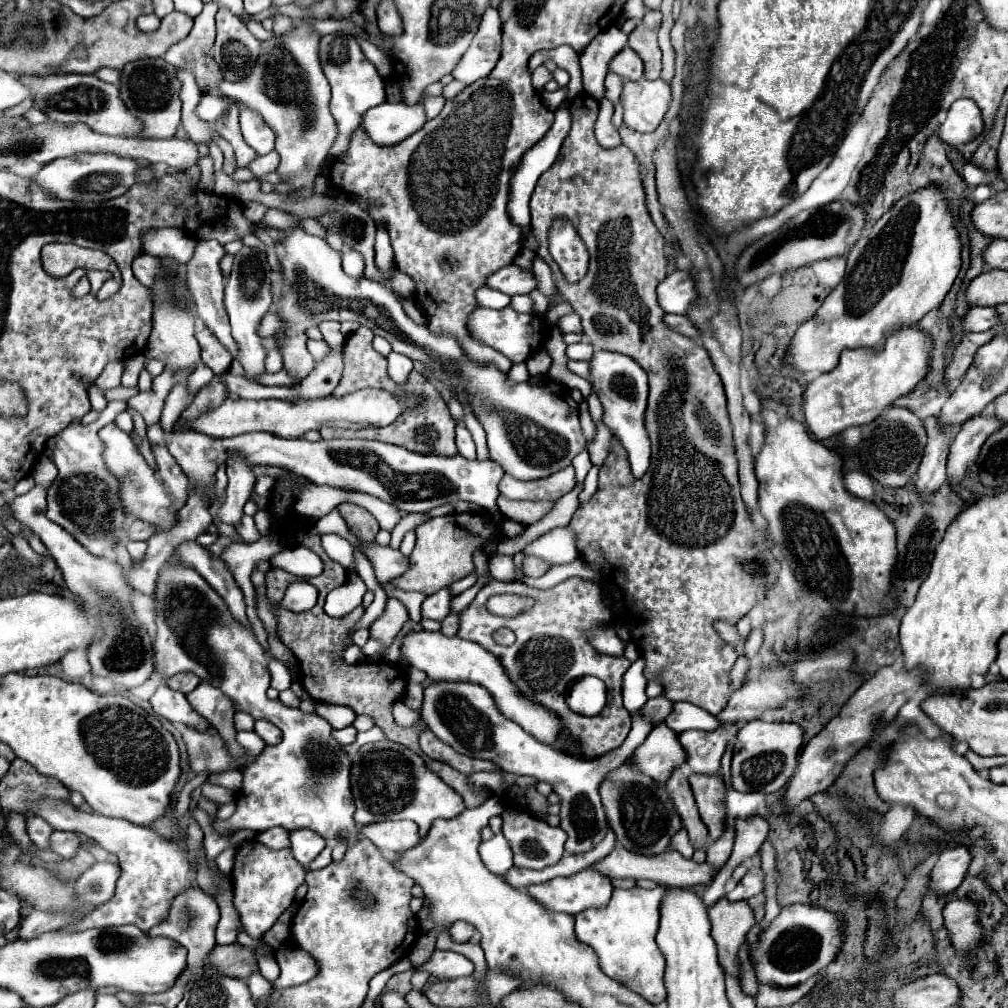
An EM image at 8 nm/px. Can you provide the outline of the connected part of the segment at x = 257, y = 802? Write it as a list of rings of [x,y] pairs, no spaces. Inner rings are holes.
[[[169,561],[165,569],[159,573],[155,603],[157,603],[155,647],[159,651],[159,659],[163,655],[163,661],[165,661],[163,675],[171,677],[183,671],[195,673],[199,679],[219,687],[237,705],[237,711],[247,711],[255,719],[271,721],[283,731],[283,739],[279,745],[265,747],[265,751],[255,759],[255,763],[243,769],[243,787],[237,793],[237,811],[227,821],[213,821],[211,827],[223,837],[229,837],[239,829],[261,833],[271,827],[283,827],[287,831],[305,827],[319,833],[325,841],[333,841],[341,837],[347,841],[347,845],[353,845],[357,841],[357,831],[355,831],[355,821],[353,821],[355,805],[353,805],[351,789],[349,789],[351,761],[347,753],[343,751],[343,747],[331,737],[331,725],[325,719],[321,719],[317,713],[307,715],[301,709],[285,707],[281,701],[271,701],[267,697],[265,691],[267,691],[269,671],[267,671],[267,657],[265,657],[263,647],[257,643],[249,627],[235,623],[223,599],[209,587],[209,583],[195,569],[183,563]]]

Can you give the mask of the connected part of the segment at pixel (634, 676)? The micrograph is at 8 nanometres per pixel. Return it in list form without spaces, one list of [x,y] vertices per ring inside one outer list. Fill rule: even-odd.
[[[637,659],[623,675],[623,705],[629,713],[637,713],[645,705],[645,685],[647,679],[643,677],[643,659]]]

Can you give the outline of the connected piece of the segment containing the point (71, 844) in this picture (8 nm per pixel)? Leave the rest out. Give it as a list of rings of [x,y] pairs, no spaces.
[[[53,831],[49,843],[51,843],[51,851],[61,855],[63,859],[73,857],[81,845],[77,833],[67,833],[67,831]]]

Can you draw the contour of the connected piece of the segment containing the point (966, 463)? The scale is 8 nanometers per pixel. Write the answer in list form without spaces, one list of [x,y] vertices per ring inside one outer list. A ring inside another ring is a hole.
[[[981,415],[979,419],[971,419],[971,423],[963,423],[963,431],[955,435],[949,447],[947,479],[951,485],[959,485],[967,477],[971,465],[977,461],[981,445],[999,427],[1003,425],[997,423],[997,417],[981,417]]]

